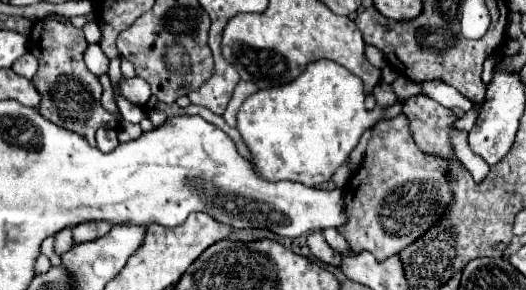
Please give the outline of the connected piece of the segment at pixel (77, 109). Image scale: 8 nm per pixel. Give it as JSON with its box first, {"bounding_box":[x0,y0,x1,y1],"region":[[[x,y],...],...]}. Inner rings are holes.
{"bounding_box":[31,19,117,143],"region":[[[41,19],[33,24],[31,30],[31,53],[39,59],[39,69],[31,83],[41,95],[41,103],[37,111],[53,121],[55,125],[75,131],[83,135],[89,143],[95,143],[95,131],[99,127],[117,127],[117,119],[111,117],[101,107],[103,87],[99,79],[85,67],[84,51],[88,43],[82,29],[74,27],[70,22],[57,19]]]}

